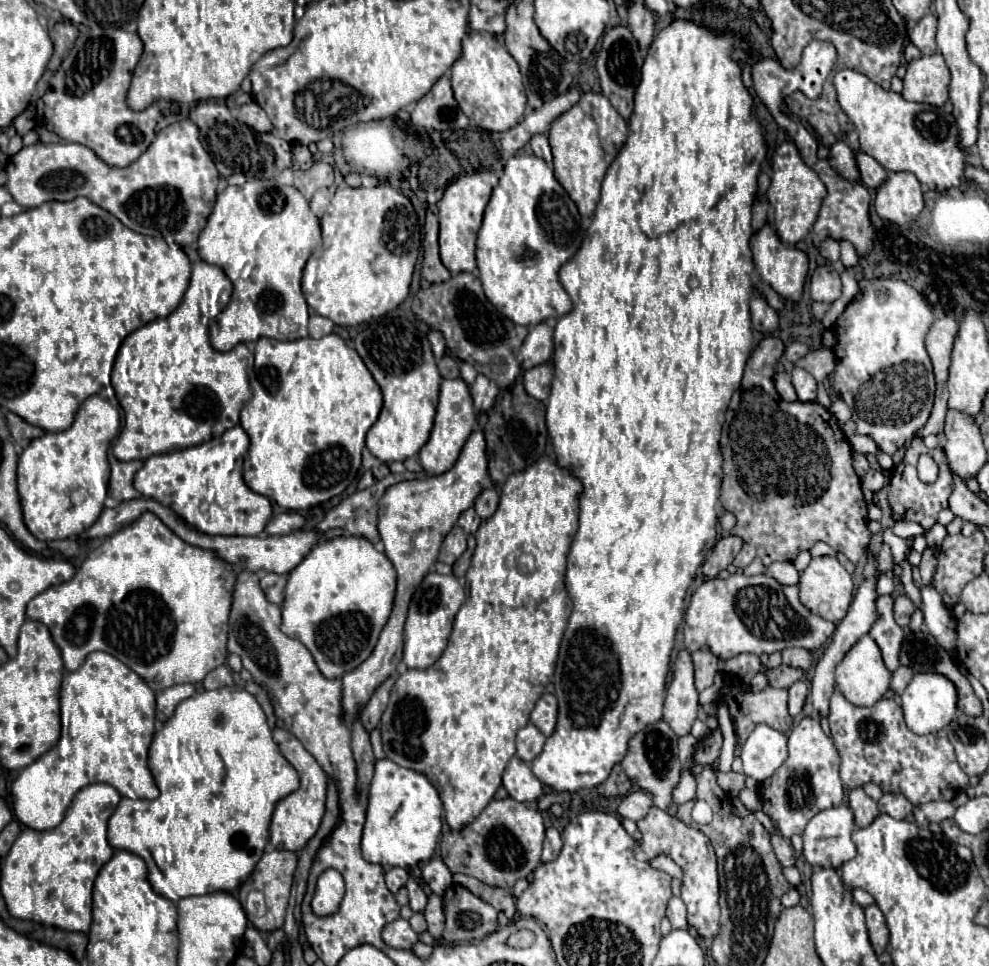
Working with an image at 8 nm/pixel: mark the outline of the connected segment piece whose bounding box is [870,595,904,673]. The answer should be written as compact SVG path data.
M882 595L876 601L876 621L870 629L870 637L878 643L880 651L882 651L882 659L886 669L892 673L898 669L900 661L898 661L898 653L900 653L900 645L904 639L904 631L902 627L894 621L892 615L892 603L894 599L890 595Z

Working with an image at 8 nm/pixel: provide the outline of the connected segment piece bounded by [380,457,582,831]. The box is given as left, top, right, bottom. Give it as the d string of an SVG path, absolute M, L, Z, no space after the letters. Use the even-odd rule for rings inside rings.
M548 457L536 461L530 469L526 469L522 473L512 473L506 479L496 513L488 521L484 521L476 531L476 551L472 557L472 565L466 573L468 586L466 603L462 605L462 609L456 615L454 629L448 639L448 647L444 649L442 657L432 667L408 669L404 675L398 677L396 693L392 693L388 707L382 715L380 731L382 731L382 745L384 745L386 757L390 761L394 761L396 765L402 765L406 769L414 769L414 771L426 775L426 779L438 789L440 799L444 803L446 821L448 821L450 829L454 829L454 831L458 831L458 829L466 827L470 821L474 821L474 817L478 817L478 813L482 813L482 809L486 809L486 805L494 799L496 789L502 785L502 773L504 773L508 761L516 753L516 743L514 743L516 731L528 723L528 717L530 717L530 711L532 711L536 699L540 697L540 693L544 691L544 685L548 683L550 675L554 673L556 659L558 659L558 647L560 647L564 629L568 625L568 615L572 613L572 605L568 605L570 597L564 587L564 573L566 573L566 555L568 555L572 537L578 529L578 497L580 497L580 493L582 493L580 481L576 477L572 477L566 469L560 469Z

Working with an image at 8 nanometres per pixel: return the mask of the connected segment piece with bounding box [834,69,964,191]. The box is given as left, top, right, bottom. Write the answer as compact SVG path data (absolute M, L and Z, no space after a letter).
M842 69L834 77L834 85L838 91L838 103L842 111L850 117L854 123L858 135L860 135L860 149L874 157L886 171L910 171L916 175L916 179L930 189L946 191L950 187L958 187L962 181L964 171L964 153L956 145L956 125L954 117L948 115L944 109L928 105L928 103L910 103L900 93L886 91L878 83L870 81L864 73L858 73L856 69Z

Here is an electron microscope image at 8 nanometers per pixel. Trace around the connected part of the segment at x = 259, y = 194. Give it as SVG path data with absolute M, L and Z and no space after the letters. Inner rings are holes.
M246 181L240 187L226 187L218 193L212 215L198 239L198 255L206 263L218 265L230 281L240 277L242 267L256 247L258 261L248 279L246 297L232 299L210 323L210 343L216 351L230 351L238 343L258 341L260 337L278 341L308 337L308 305L300 281L302 269L312 255L312 245L318 237L318 217L310 211L308 201L296 187L278 181Z

